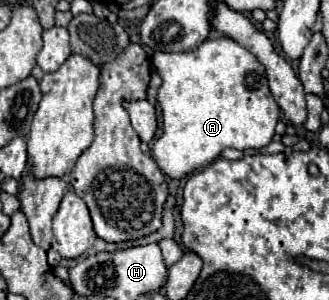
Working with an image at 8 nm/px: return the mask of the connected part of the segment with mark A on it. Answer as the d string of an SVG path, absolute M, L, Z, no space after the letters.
M228 36L208 38L196 50L190 52L154 52L151 61L162 78L158 102L162 108L164 130L162 138L158 138L152 146L152 158L164 174L172 178L184 178L190 172L208 166L212 160L220 156L224 148L264 148L272 142L274 128L280 118L280 106L270 94L266 68L242 44Z

